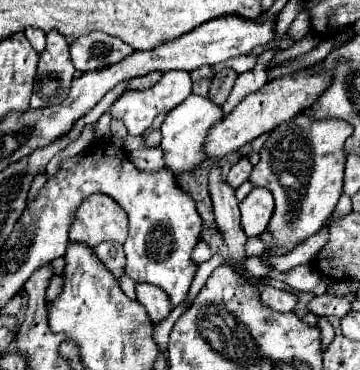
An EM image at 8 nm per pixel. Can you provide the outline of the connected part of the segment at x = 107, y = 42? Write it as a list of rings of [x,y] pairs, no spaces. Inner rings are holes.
[[[104,32],[82,36],[70,46],[72,62],[74,62],[76,70],[80,70],[80,72],[108,68],[112,64],[118,64],[132,52],[134,52],[132,46],[128,46],[120,38],[108,36]]]

